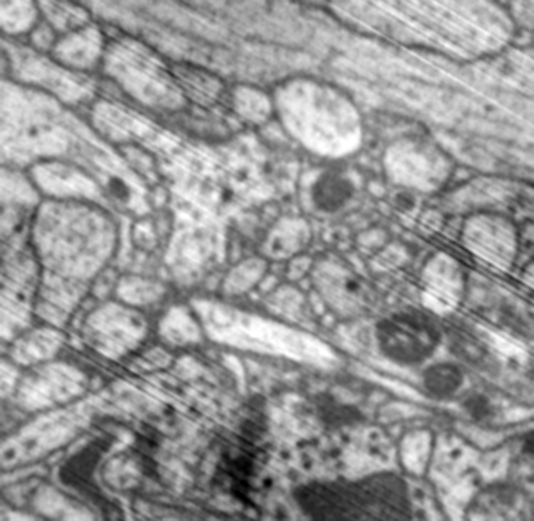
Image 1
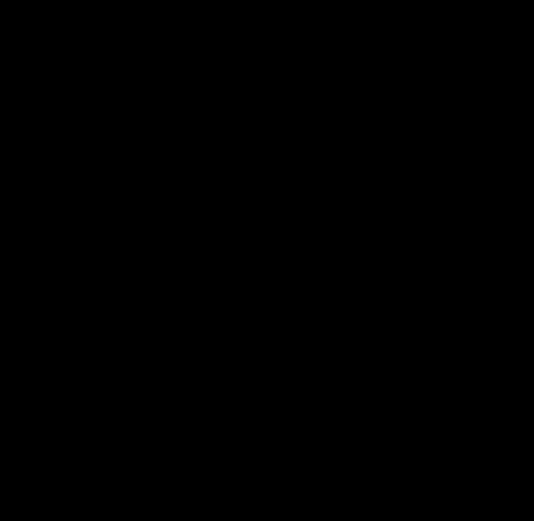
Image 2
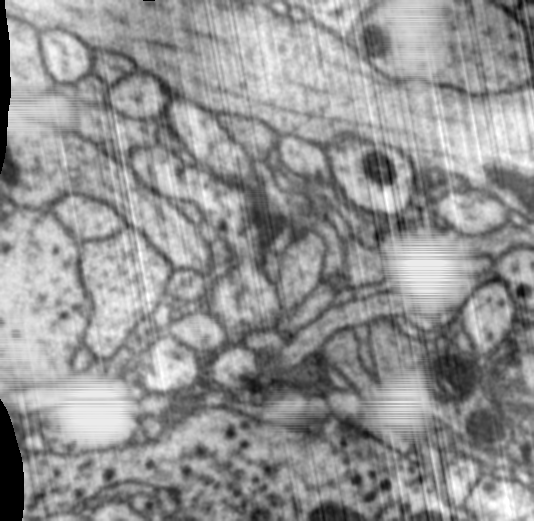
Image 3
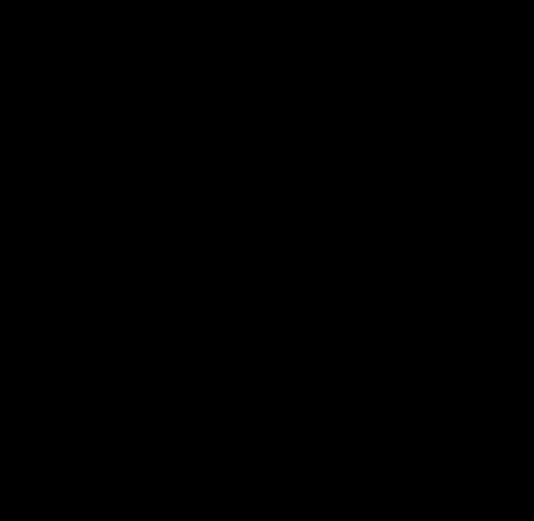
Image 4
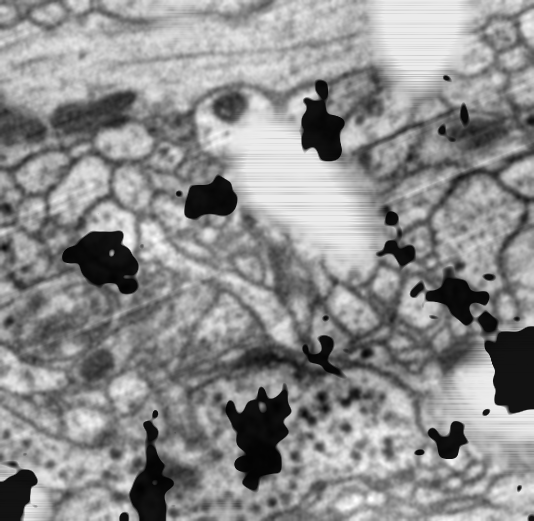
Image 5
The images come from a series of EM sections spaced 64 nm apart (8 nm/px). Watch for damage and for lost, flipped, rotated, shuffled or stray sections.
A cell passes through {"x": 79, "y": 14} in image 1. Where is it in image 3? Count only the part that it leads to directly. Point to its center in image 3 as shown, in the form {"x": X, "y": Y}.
{"x": 109, "y": 69}

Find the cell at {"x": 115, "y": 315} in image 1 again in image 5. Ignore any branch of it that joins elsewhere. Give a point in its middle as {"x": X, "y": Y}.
{"x": 419, "y": 303}

